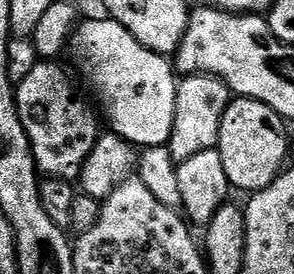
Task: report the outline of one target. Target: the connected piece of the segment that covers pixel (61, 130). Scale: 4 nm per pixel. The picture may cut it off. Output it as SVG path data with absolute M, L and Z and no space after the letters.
M38 60L27 77L16 83L19 120L23 120L23 128L27 128L27 140L31 140L38 171L50 178L77 180L81 166L103 133L103 122L94 103L92 106L77 91L68 72L57 64L53 60Z

